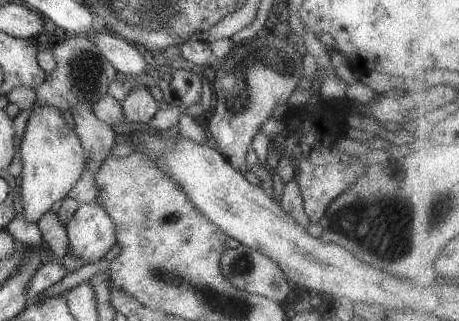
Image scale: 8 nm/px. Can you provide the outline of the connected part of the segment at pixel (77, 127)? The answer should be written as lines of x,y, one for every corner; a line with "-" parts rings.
61,34
54,42
52,49
56,64
46,75
43,83
36,87
35,105
50,105
62,112
69,111
74,119
74,130
77,132
81,145
88,157
85,171
75,187
69,191
69,197
75,198
80,204
85,202
98,203
104,207
102,198
94,180
94,173
104,164
104,159
111,155
111,148
115,144
115,132
111,126
101,121
94,112
98,101
109,95
107,89
115,81
115,66
105,59
104,53
91,37
87,35
73,36

